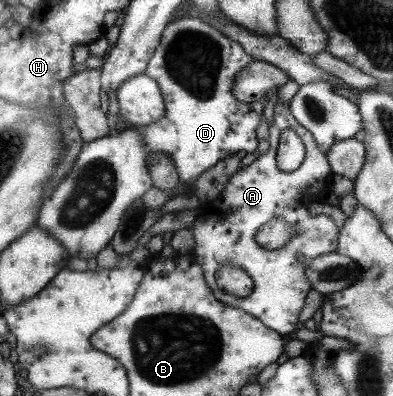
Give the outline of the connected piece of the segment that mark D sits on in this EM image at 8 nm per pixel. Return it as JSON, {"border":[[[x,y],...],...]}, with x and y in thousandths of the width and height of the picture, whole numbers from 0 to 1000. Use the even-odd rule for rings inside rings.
{"border":[[[506,43],[463,45],[430,58],[415,101],[399,116],[397,134],[389,136],[372,177],[372,187],[407,212],[425,270],[420,295],[364,326],[374,391],[389,391],[389,384],[430,389],[430,399],[440,402],[440,417],[450,419],[458,457],[491,467],[501,449],[573,399],[601,396],[603,381],[626,381],[634,389],[649,384],[659,361],[649,336],[659,285],[649,285],[636,263],[618,260],[595,237],[603,189],[644,152],[646,144],[621,126],[616,111],[580,98],[557,71],[522,58]]]}

